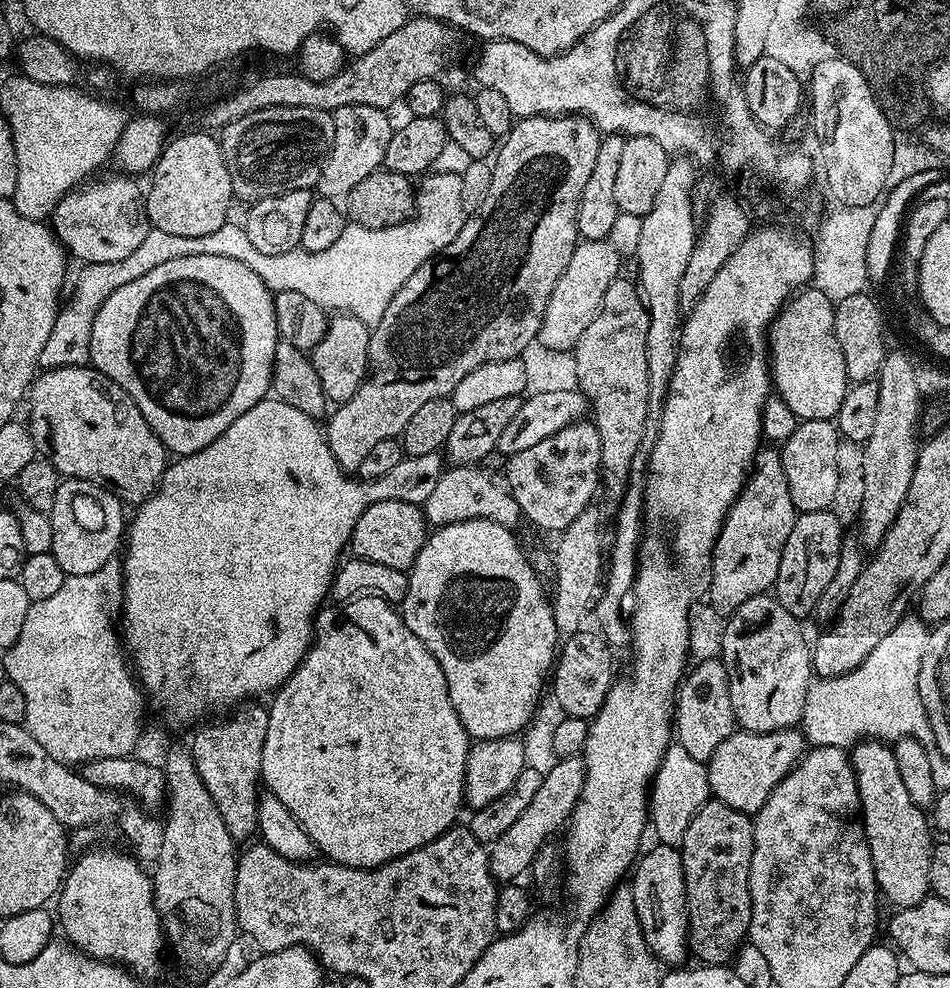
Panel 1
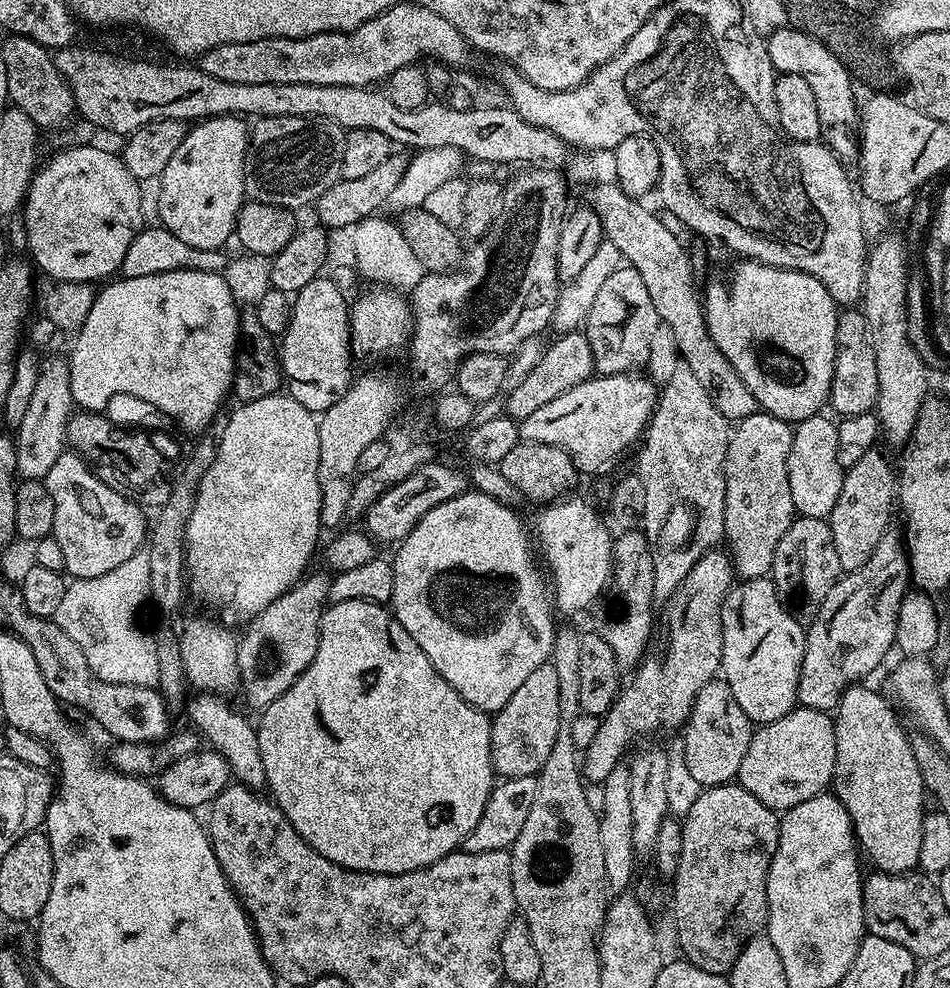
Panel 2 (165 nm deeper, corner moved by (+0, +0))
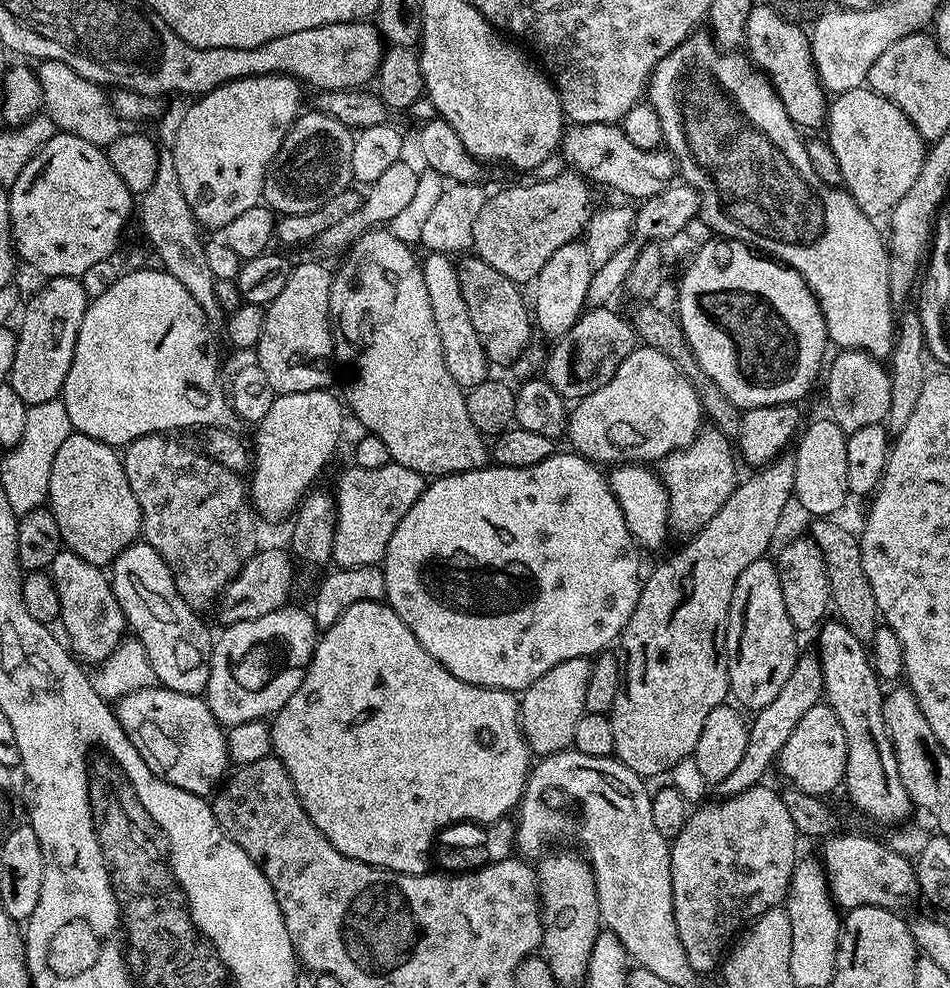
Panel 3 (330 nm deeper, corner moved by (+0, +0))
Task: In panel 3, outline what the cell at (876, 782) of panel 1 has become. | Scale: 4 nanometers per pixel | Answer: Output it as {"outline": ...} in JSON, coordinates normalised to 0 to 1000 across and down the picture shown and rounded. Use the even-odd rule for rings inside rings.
{"outline":[[[872,626],[862,633],[863,677],[867,687],[867,703],[872,716],[882,723],[882,731],[891,739],[893,748],[893,770],[888,780],[887,801],[893,801],[897,814],[905,822],[911,822],[918,830],[934,836],[946,836],[957,829],[962,822],[958,804],[954,804],[954,796],[949,796],[949,787],[945,784],[945,767],[941,767],[941,755],[937,755],[937,743],[933,743],[933,727],[928,727],[928,715],[932,701],[926,700],[928,689],[918,676],[915,657],[899,644],[884,627]]]}

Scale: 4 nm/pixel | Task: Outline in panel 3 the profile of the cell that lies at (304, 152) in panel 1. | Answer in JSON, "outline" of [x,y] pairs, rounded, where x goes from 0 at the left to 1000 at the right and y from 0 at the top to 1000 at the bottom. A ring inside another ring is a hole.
{"outline":[[[323,113],[312,118],[278,181],[277,205],[291,217],[304,219],[335,213],[339,204],[347,204],[352,196],[367,193],[372,185],[368,172],[373,160],[372,131],[342,113]]]}

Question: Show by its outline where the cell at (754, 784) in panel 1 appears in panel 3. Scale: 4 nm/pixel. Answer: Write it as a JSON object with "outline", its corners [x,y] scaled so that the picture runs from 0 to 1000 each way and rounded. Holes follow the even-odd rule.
{"outline":[[[871,712],[858,713],[836,735],[832,747],[827,747],[827,755],[823,755],[819,766],[819,778],[826,785],[828,793],[842,798],[848,804],[871,807],[871,802],[883,799],[888,791],[888,780],[893,770],[893,748],[886,731],[882,731],[882,723],[872,716]]]}

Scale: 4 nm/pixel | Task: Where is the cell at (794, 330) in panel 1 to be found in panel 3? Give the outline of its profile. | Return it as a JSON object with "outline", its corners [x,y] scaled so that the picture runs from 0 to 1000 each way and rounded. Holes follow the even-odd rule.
{"outline":[[[751,241],[745,247],[734,250],[731,256],[733,256],[733,260],[725,265],[724,272],[721,273],[720,280],[716,283],[716,293],[712,296],[709,316],[715,323],[722,346],[725,347],[725,352],[729,355],[735,369],[756,389],[757,394],[764,399],[768,407],[775,409],[775,412],[779,415],[842,407],[842,404],[854,395],[859,380],[862,377],[864,380],[865,369],[868,367],[867,355],[874,352],[867,319],[863,313],[863,308],[859,305],[859,299],[851,291],[851,286],[835,271],[831,271],[807,258],[797,257],[788,248],[782,247],[780,243]]]}

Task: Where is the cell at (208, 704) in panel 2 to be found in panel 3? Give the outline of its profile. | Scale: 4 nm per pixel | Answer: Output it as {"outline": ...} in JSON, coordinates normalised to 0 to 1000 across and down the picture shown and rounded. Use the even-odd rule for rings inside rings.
{"outline":[[[151,549],[138,551],[116,572],[118,596],[128,613],[138,643],[149,650],[165,689],[179,698],[201,704],[214,701],[222,680],[225,644],[211,629],[212,620],[187,601],[183,585],[166,557]]]}

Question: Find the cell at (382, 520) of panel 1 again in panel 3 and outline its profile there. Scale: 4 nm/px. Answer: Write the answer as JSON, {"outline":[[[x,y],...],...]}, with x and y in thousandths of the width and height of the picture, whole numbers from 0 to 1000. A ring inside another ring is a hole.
{"outline":[[[275,554],[259,568],[226,612],[227,623],[233,628],[233,633],[275,626],[276,622],[284,621],[285,618],[291,618],[304,610],[303,602],[307,599],[307,586],[312,583],[313,572],[300,556],[299,559],[295,555]]]}

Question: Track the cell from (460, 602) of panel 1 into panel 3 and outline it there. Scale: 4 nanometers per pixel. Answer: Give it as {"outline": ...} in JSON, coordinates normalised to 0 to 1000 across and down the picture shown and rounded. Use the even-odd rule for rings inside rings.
{"outline":[[[586,456],[562,472],[511,472],[494,478],[460,482],[447,493],[440,508],[427,516],[427,524],[419,528],[419,536],[415,536],[415,545],[411,545],[402,568],[406,585],[406,610],[417,618],[419,626],[423,626],[423,630],[427,630],[427,634],[432,634],[436,646],[444,650],[447,658],[458,668],[465,670],[465,674],[469,674],[478,686],[486,686],[486,690],[508,696],[527,696],[540,702],[551,701],[552,697],[571,686],[575,678],[583,678],[587,670],[596,670],[596,666],[623,666],[647,653],[659,630],[663,630],[663,621],[667,621],[667,613],[672,613],[676,594],[674,567],[669,564],[672,552],[659,532],[659,524],[644,493],[640,491],[639,481],[616,462],[597,456]]]}

